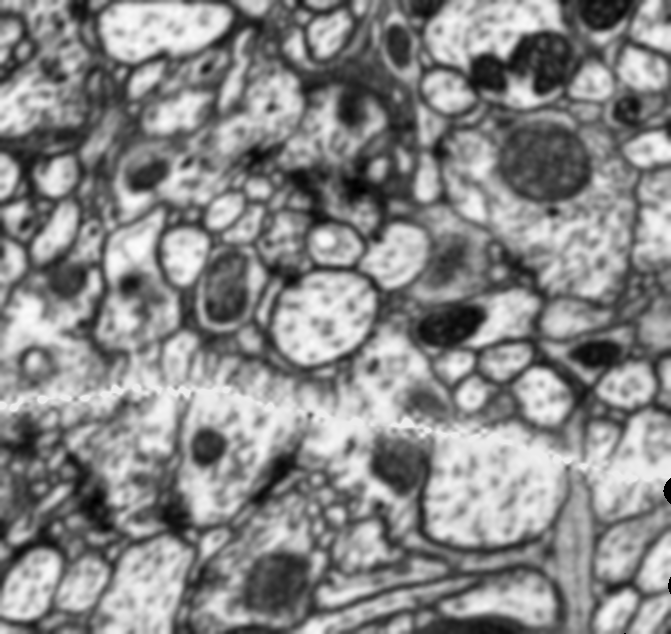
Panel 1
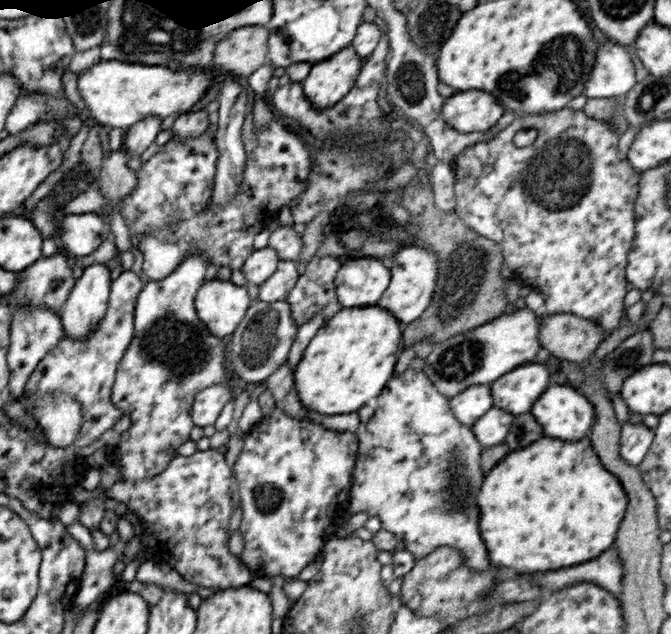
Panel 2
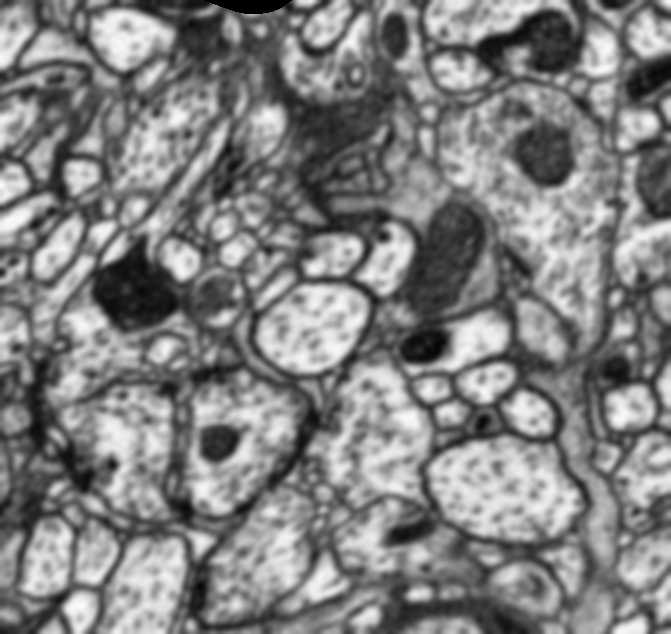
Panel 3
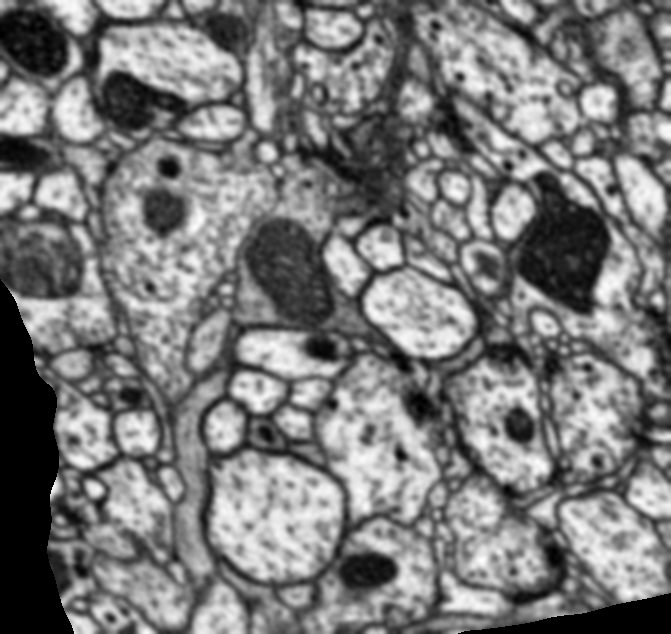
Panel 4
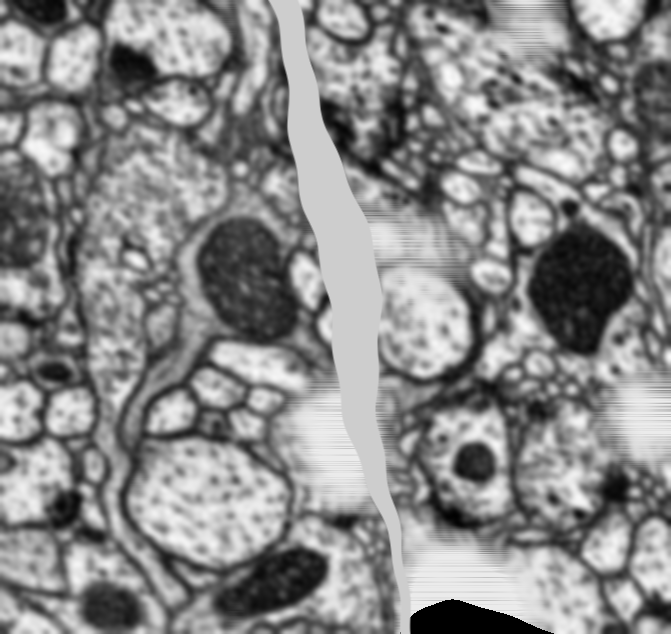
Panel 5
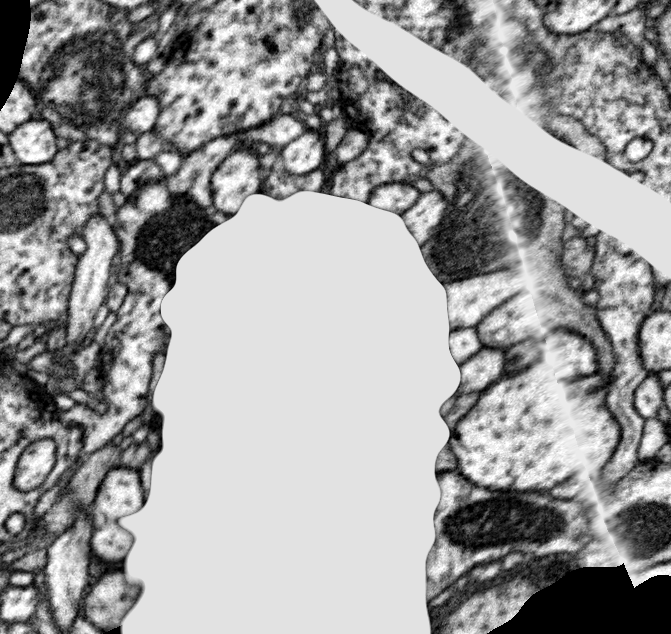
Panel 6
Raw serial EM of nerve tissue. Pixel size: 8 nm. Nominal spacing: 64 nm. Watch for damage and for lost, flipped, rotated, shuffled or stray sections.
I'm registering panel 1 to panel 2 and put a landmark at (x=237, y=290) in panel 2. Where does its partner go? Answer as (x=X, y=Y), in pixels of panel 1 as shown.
(x=200, y=232)

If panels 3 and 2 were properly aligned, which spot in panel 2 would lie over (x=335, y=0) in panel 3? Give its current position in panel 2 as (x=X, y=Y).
(x=339, y=50)

